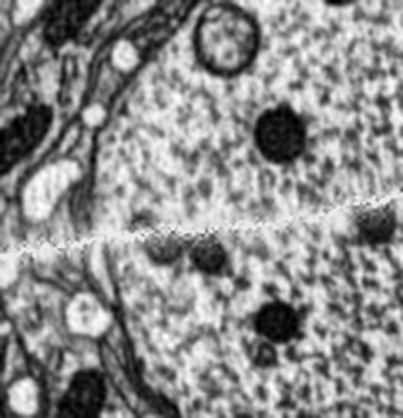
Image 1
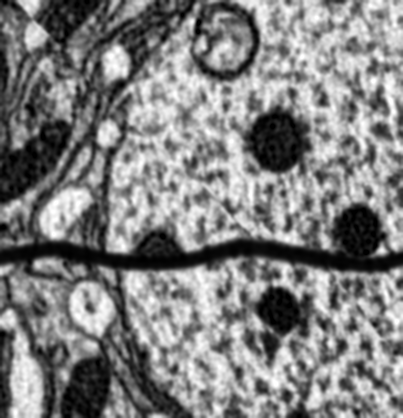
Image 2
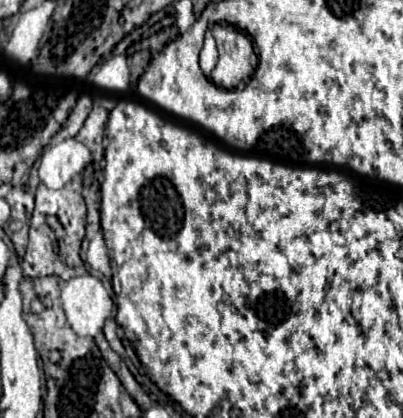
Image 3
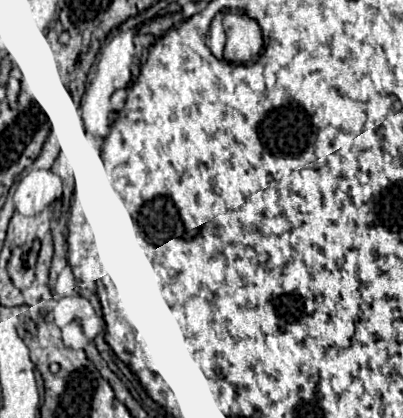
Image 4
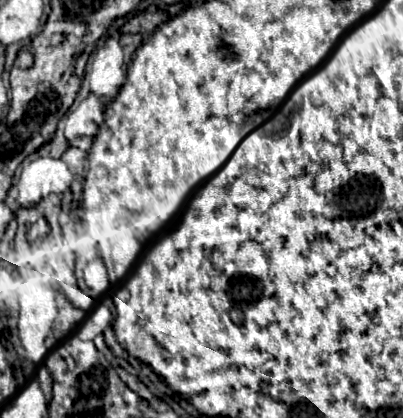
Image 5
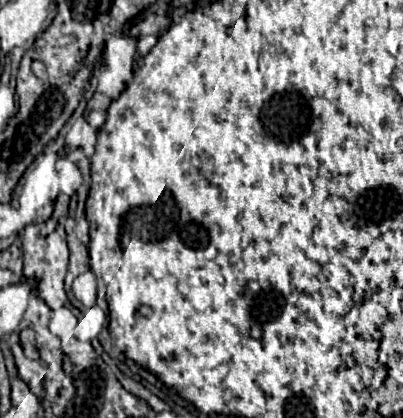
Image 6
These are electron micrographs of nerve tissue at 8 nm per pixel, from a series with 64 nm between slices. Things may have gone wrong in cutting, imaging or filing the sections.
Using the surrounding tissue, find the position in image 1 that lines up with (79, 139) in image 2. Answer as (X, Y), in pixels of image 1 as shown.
(64, 118)

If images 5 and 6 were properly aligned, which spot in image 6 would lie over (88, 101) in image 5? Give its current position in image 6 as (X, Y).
(93, 102)

